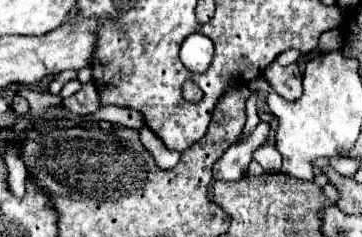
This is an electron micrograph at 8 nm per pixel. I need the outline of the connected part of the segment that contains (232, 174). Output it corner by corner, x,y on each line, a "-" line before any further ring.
259,122
257,128
247,138
243,138
235,146
231,146
223,154
223,158
219,162
215,162
213,178
215,180
239,180
239,178
243,178
249,162
253,160
253,152
257,148
261,148
265,144
265,140
269,138
269,130
271,130
271,126
267,122

